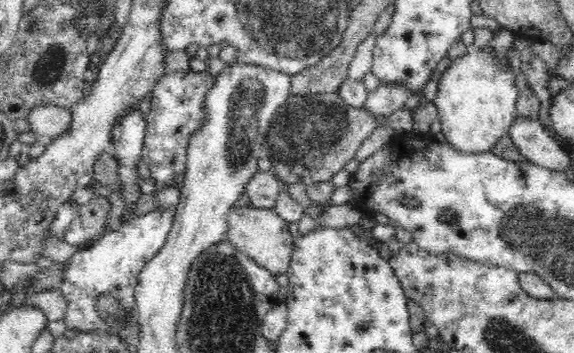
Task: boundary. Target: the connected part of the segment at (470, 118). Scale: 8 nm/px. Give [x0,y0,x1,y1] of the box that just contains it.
[433,47,517,154]

